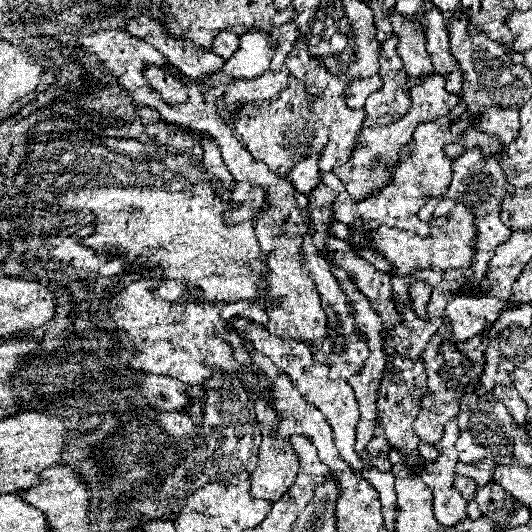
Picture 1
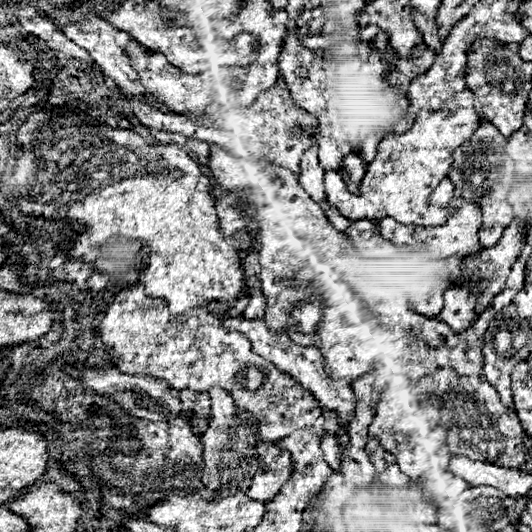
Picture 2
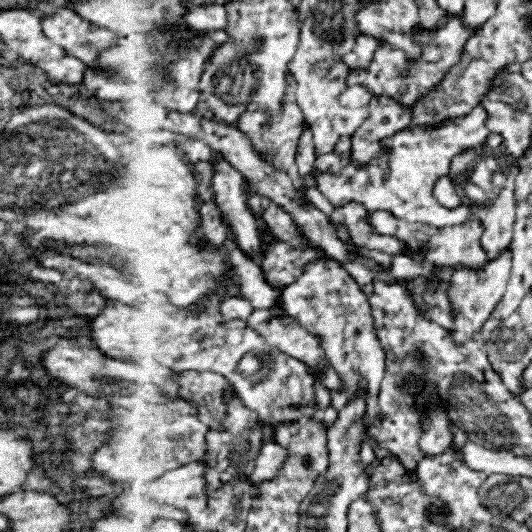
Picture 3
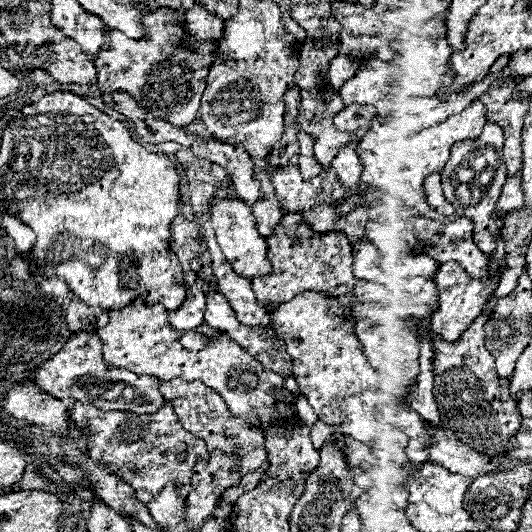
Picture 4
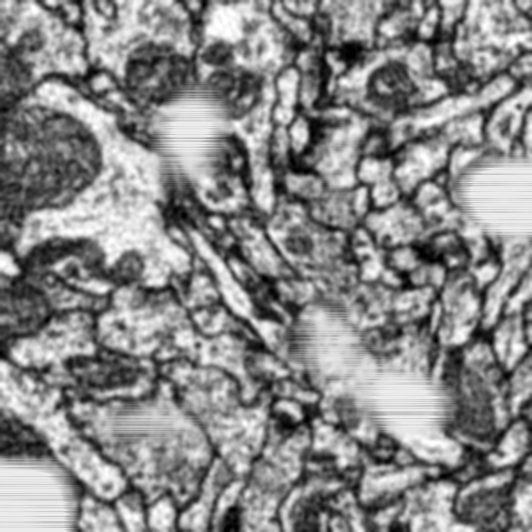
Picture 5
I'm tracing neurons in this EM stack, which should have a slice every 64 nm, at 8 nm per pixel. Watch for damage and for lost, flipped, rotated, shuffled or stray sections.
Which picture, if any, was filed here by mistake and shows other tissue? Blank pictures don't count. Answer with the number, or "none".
none

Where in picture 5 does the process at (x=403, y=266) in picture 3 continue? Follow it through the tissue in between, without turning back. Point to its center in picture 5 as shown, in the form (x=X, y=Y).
(x=432, y=272)

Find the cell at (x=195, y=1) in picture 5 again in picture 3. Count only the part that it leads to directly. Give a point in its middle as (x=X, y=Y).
(x=213, y=17)

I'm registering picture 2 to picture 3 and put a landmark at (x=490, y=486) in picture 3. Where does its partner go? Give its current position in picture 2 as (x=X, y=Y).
(x=466, y=498)

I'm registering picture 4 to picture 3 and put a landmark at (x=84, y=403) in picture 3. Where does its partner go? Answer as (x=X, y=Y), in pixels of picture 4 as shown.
(x=88, y=410)

